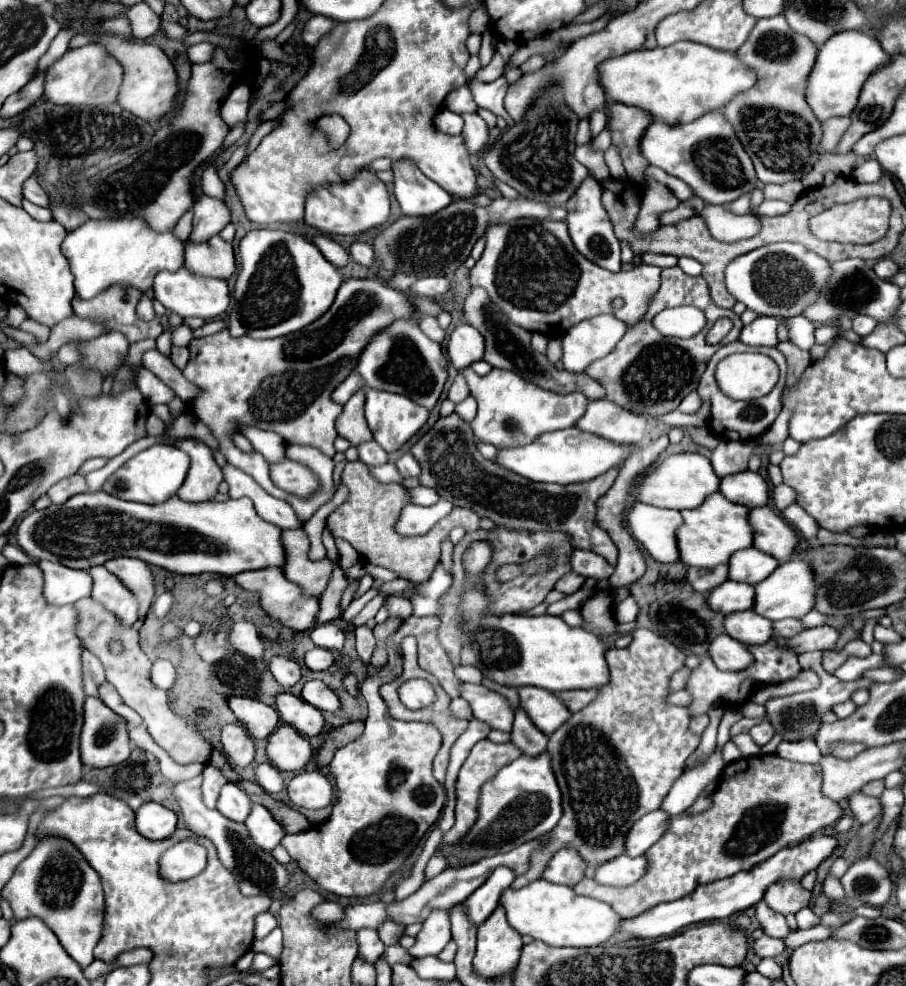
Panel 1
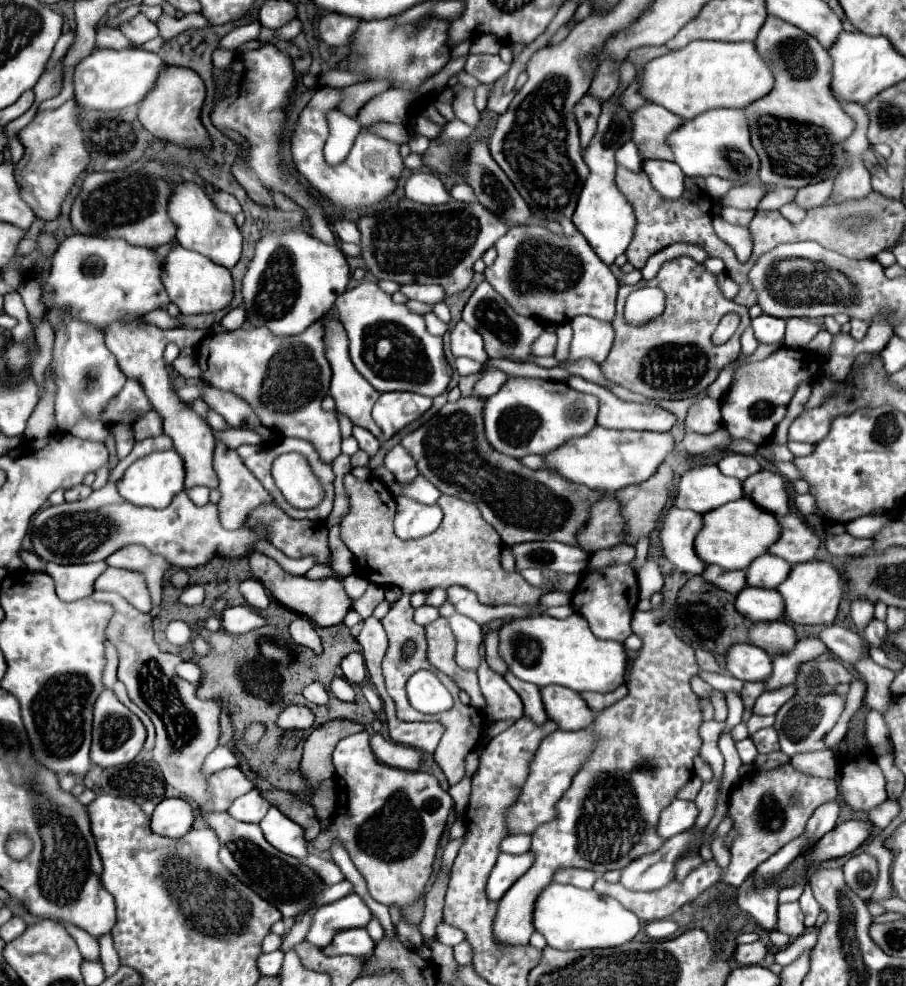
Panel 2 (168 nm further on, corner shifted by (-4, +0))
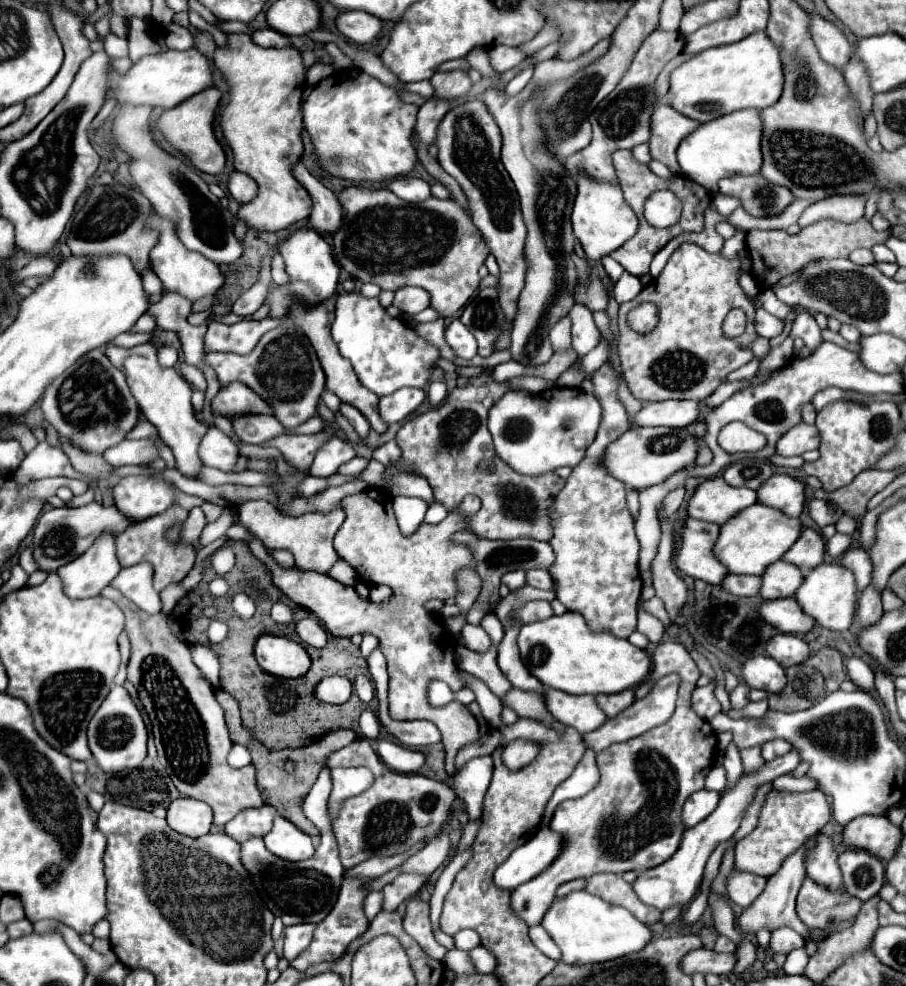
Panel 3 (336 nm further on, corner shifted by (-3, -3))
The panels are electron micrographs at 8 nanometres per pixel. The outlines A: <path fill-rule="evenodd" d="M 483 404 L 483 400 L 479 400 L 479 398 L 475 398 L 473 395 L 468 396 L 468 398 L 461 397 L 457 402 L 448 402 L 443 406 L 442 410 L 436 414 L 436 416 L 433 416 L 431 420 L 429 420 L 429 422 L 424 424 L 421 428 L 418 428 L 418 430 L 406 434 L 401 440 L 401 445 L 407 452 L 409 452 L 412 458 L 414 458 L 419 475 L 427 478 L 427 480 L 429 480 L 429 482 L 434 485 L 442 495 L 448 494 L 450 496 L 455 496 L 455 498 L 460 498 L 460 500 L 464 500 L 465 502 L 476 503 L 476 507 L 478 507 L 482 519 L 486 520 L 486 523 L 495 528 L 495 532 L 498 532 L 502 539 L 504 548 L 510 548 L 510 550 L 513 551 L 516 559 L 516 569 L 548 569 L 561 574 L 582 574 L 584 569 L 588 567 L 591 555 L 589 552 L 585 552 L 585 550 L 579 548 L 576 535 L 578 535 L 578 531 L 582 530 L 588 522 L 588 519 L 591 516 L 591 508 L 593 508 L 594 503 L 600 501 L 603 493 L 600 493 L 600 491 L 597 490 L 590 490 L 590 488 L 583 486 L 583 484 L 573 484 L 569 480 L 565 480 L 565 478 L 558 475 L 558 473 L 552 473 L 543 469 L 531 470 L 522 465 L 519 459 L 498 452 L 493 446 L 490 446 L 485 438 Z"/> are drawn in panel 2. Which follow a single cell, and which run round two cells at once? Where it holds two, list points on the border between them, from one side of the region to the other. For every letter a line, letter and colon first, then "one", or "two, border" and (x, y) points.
A: two, border (578, 546), (554, 540), (535, 540), (523, 541), (509, 547)

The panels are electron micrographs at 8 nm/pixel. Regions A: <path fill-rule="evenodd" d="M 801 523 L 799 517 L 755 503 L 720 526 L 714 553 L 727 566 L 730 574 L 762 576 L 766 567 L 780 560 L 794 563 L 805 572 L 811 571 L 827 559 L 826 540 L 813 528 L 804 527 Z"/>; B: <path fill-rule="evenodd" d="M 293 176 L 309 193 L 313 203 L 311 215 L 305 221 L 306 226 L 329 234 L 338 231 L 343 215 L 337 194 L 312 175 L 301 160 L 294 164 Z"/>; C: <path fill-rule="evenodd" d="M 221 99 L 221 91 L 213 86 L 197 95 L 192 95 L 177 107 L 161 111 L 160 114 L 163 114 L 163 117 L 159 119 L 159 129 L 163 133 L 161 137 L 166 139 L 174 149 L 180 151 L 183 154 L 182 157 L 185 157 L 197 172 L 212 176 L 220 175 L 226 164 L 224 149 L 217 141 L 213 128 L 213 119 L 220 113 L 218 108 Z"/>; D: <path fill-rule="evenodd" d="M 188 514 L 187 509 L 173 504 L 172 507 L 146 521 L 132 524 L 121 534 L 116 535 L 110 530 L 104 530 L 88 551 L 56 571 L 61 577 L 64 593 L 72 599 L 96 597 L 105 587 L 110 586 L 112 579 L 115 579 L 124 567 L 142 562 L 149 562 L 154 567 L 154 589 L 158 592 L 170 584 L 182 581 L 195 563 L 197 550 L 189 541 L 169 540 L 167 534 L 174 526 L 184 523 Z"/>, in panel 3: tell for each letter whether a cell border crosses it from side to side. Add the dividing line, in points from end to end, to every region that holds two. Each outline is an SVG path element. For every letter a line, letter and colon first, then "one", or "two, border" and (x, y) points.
A: two, border (804, 527), (800, 535), (781, 557), (782, 559)
B: one
C: one
D: two, border (117, 535), (115, 537), (115, 552), (123, 567)

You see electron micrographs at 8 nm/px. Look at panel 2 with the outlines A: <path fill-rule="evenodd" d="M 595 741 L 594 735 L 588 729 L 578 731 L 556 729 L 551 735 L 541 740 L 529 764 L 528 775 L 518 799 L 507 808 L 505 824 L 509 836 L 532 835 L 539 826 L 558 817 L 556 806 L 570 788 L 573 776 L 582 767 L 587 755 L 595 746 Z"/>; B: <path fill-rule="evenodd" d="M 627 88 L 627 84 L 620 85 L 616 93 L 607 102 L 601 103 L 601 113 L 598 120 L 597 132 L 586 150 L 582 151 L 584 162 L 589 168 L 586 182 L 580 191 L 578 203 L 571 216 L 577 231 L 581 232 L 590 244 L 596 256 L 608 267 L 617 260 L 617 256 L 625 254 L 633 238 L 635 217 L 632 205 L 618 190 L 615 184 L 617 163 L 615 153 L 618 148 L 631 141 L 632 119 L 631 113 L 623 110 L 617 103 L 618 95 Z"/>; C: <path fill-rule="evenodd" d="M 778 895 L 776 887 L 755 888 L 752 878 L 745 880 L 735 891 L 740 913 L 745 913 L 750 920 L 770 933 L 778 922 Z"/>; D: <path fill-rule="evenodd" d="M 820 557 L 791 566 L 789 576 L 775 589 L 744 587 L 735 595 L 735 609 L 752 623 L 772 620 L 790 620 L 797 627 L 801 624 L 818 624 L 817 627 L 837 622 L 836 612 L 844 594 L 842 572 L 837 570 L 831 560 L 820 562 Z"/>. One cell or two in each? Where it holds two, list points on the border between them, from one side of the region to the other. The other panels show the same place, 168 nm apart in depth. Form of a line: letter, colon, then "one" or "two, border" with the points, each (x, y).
A: one
B: one
C: one
D: two, border (775, 589), (782, 600), (783, 618)

